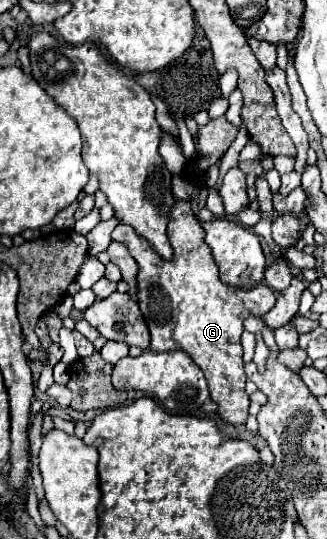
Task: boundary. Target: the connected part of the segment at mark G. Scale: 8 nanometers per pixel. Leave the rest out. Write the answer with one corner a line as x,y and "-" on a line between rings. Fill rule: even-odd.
178,201
170,213
168,239
174,247
172,261
162,261
128,225
120,223
112,231
112,239
124,243
140,267
138,305
150,327
150,349
154,353
170,349
186,351
204,371
210,387
210,399
218,405
220,419
224,423
246,423
250,399
244,391
240,335
248,315
264,317
276,305
276,293
266,285
242,291
220,281
216,261
204,241
204,229
186,201

